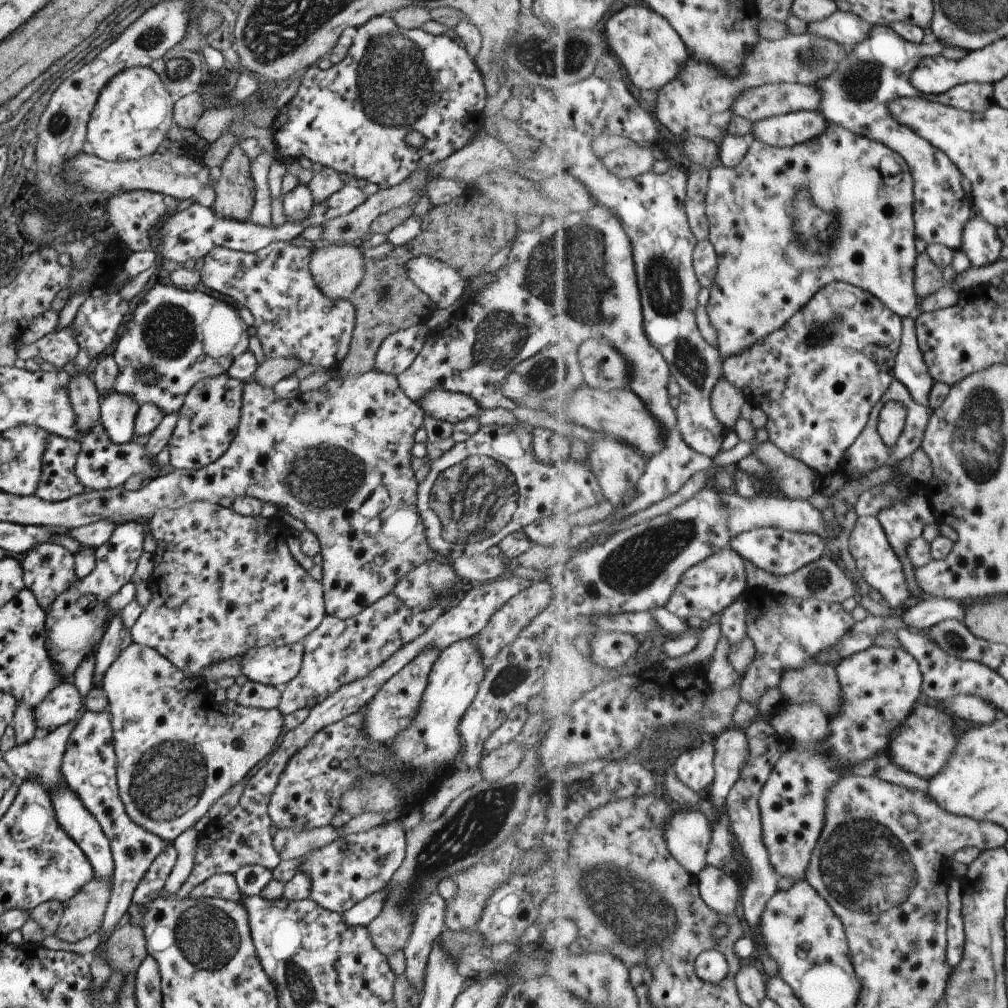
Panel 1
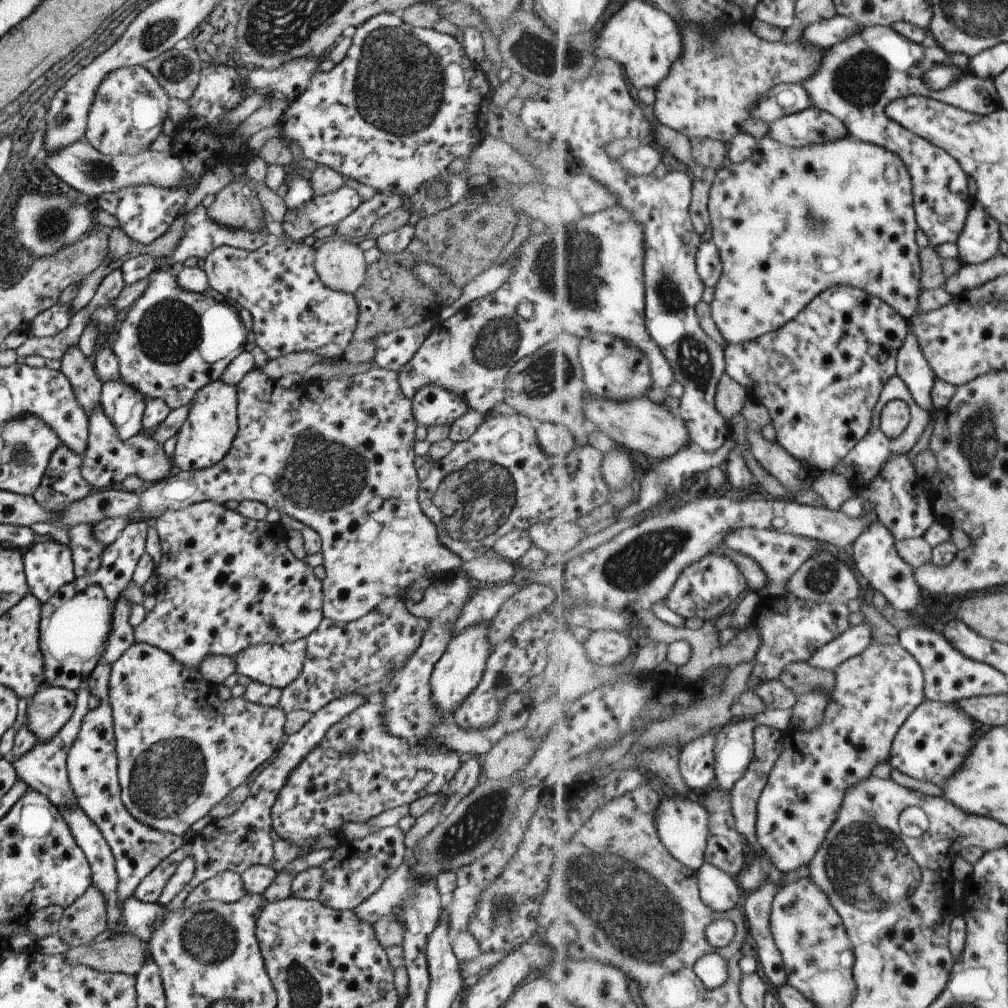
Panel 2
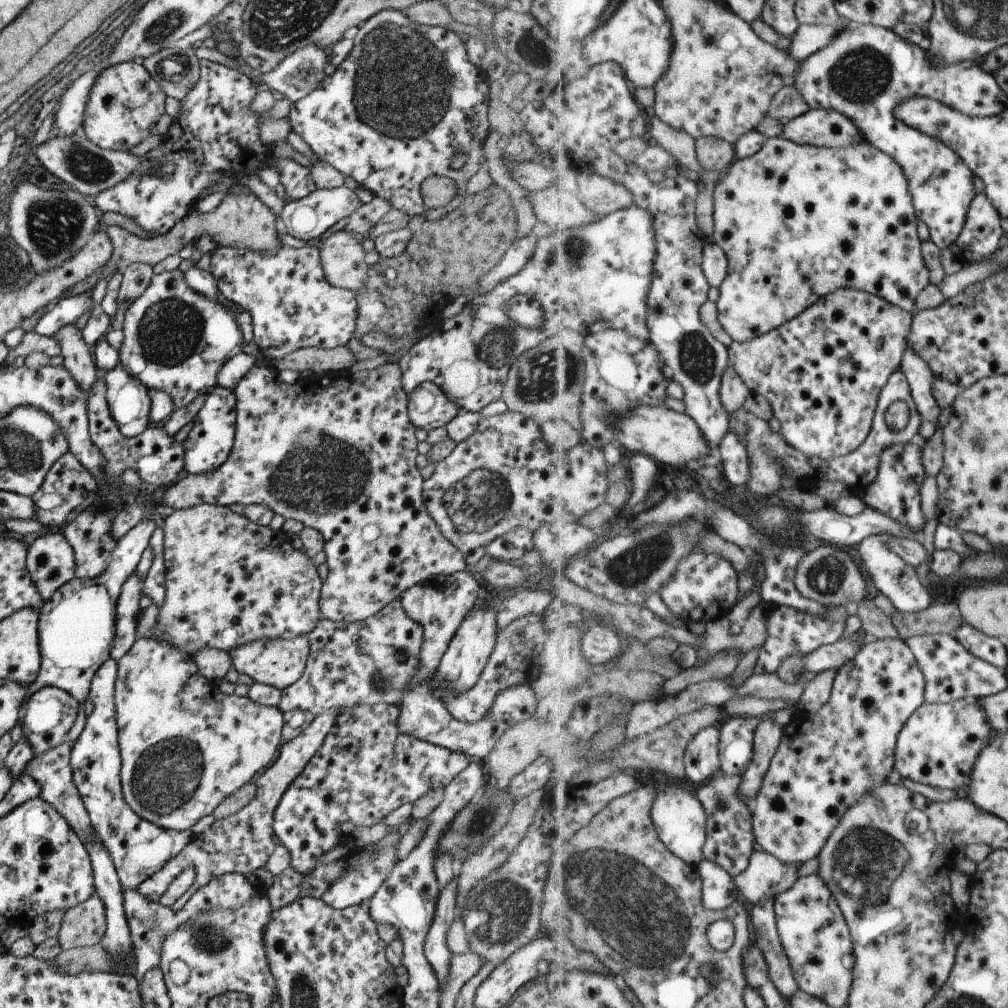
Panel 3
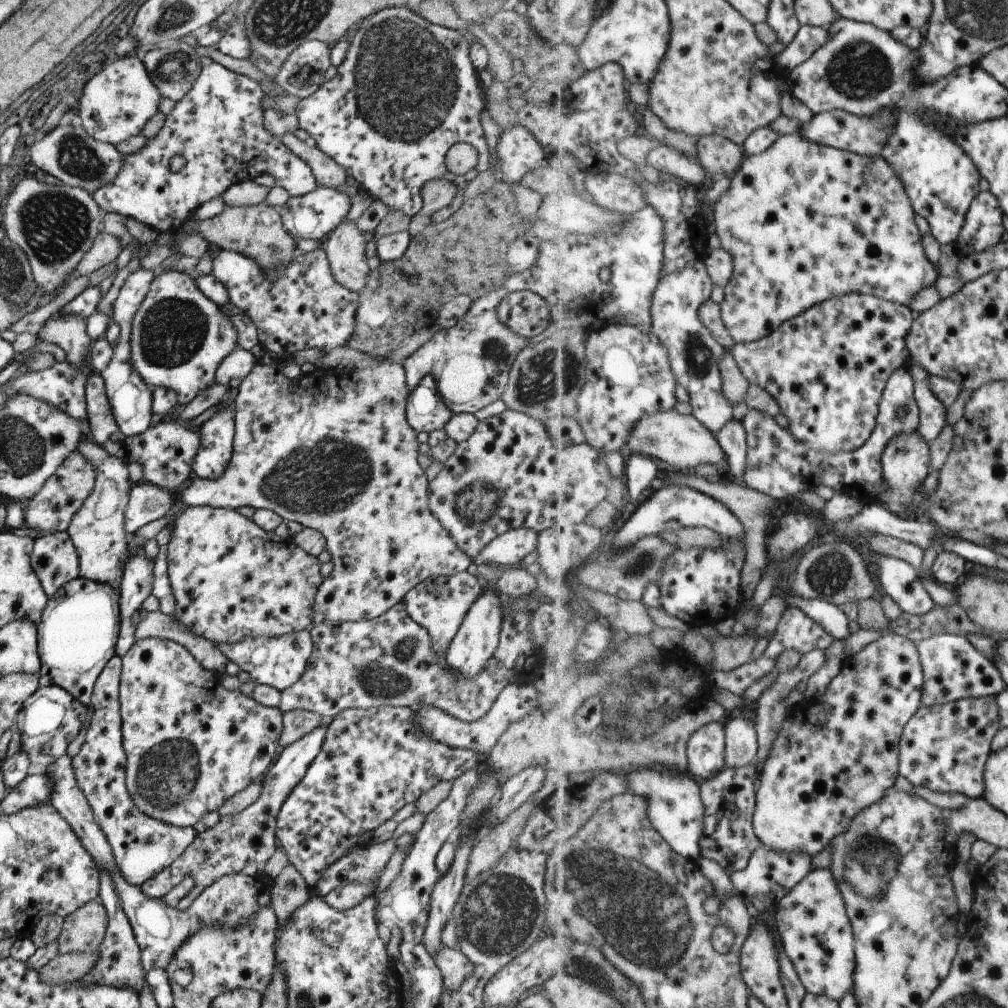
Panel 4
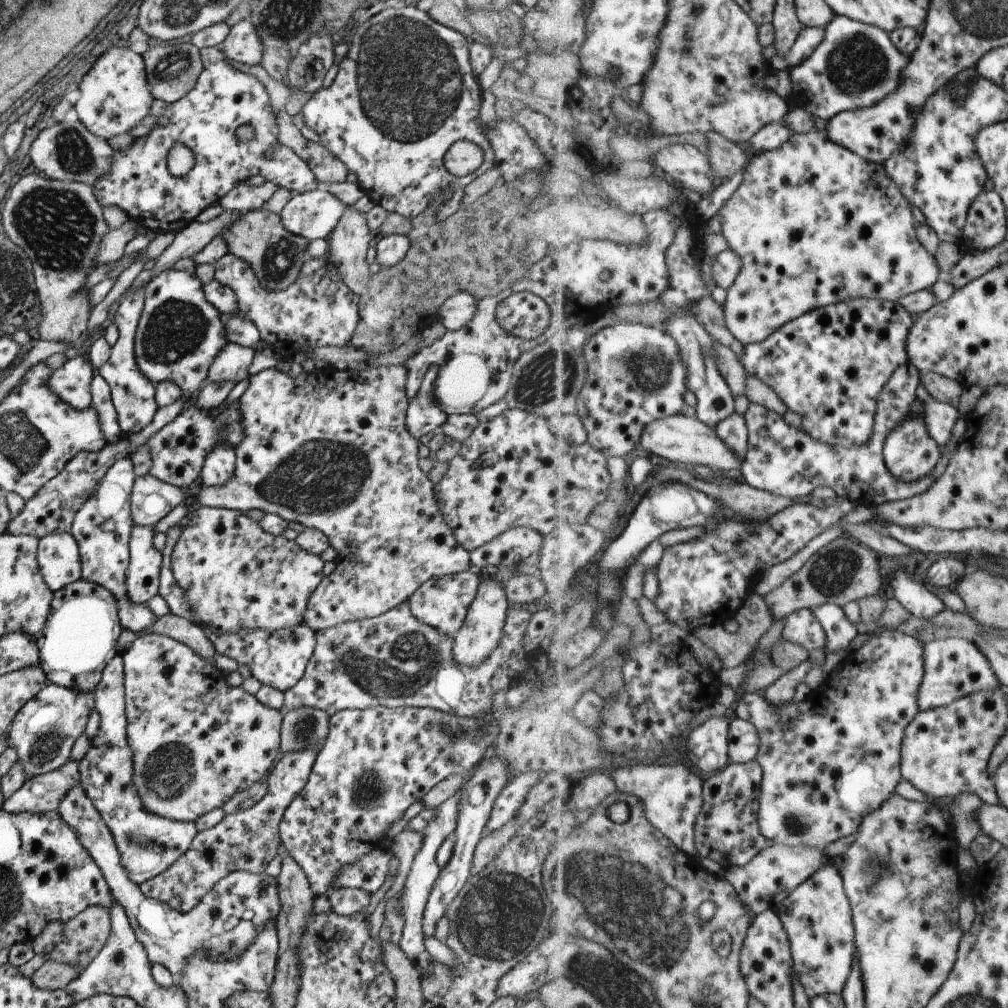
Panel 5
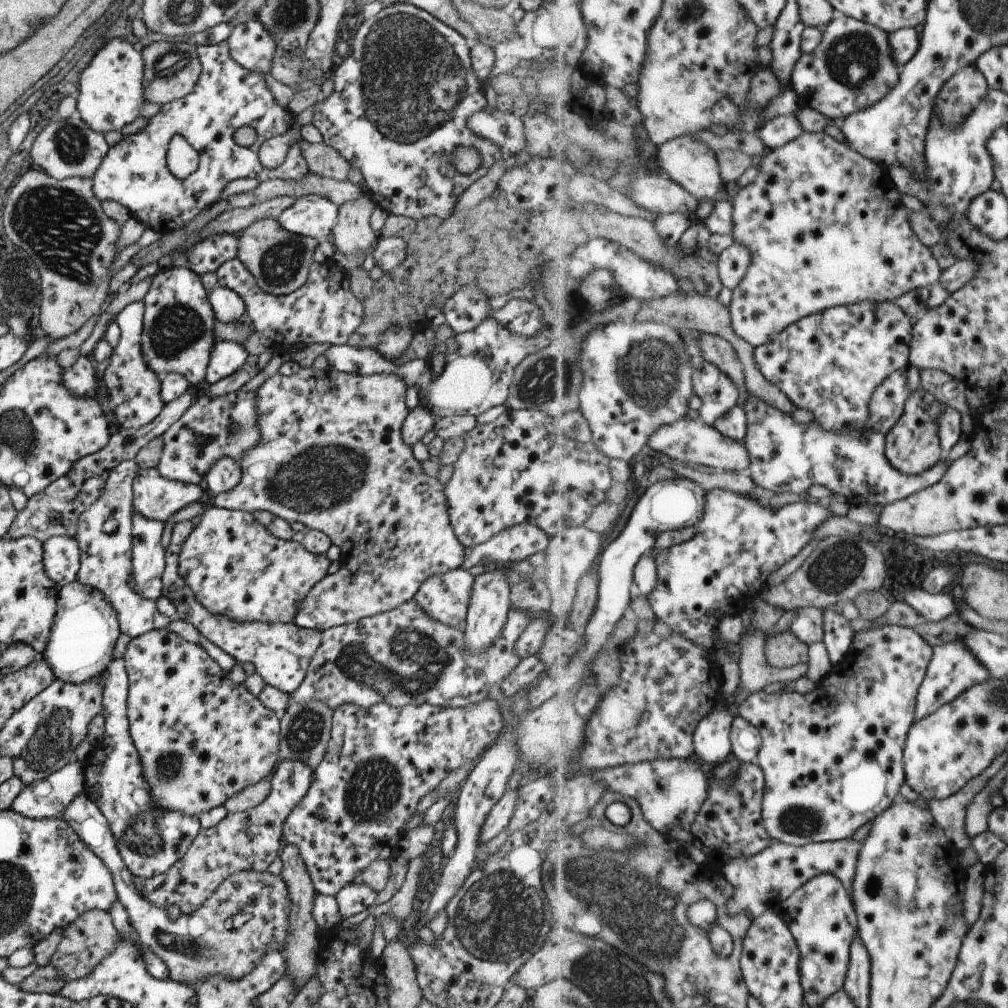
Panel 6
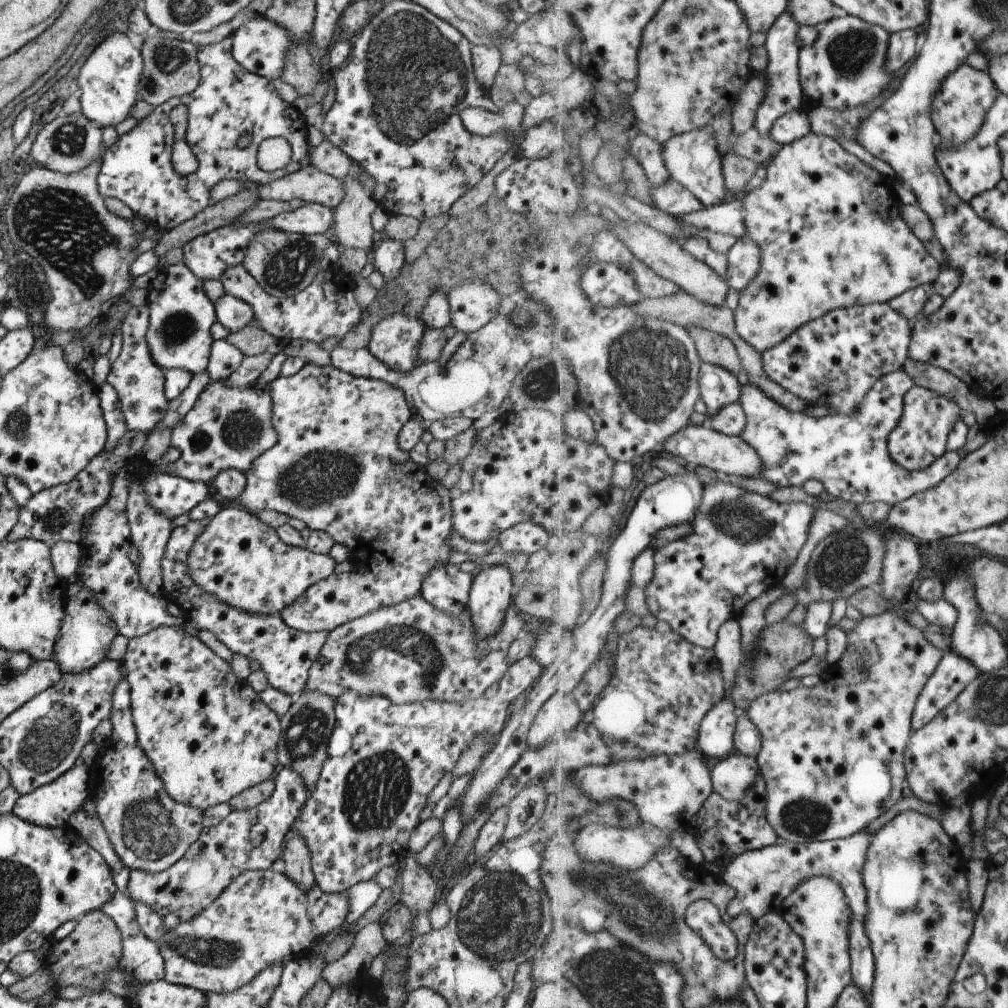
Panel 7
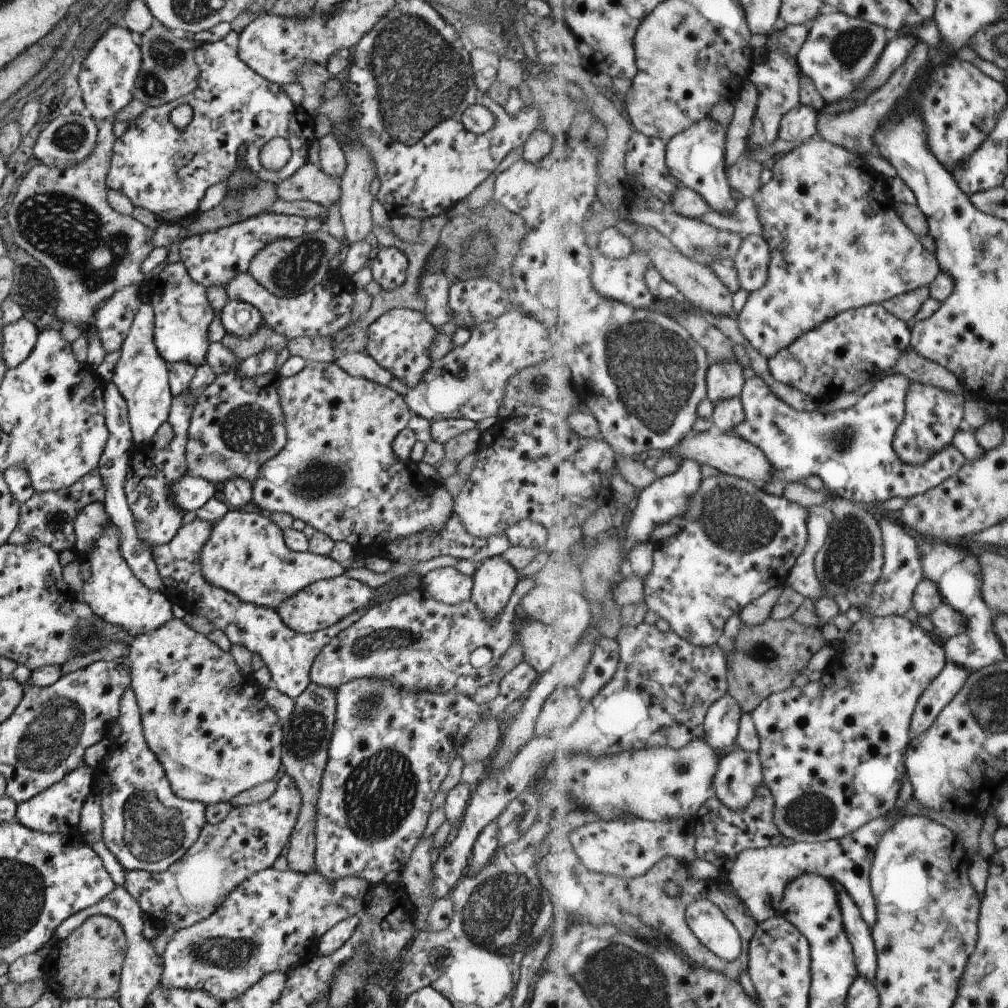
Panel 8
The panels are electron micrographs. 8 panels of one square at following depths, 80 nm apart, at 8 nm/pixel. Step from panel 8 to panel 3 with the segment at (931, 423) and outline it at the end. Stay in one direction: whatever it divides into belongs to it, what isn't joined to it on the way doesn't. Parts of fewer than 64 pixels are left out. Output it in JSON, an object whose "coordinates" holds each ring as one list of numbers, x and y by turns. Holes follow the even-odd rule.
{"coordinates":[[911,443,891,445,882,454,882,466,878,473,878,480,870,486,863,500,867,505,907,524,920,537,923,526,927,524,927,518,921,508,919,488,921,488,920,484,923,484,926,476,923,447]]}

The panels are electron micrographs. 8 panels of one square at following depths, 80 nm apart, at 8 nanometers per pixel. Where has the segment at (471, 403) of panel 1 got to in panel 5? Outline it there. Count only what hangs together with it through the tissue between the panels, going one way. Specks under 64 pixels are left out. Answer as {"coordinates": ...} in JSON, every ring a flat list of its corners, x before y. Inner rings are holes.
{"coordinates":[[429,366,421,379,419,390,408,401,404,414,404,423,414,439,436,432,445,422,446,415,434,401,434,382,437,366]]}

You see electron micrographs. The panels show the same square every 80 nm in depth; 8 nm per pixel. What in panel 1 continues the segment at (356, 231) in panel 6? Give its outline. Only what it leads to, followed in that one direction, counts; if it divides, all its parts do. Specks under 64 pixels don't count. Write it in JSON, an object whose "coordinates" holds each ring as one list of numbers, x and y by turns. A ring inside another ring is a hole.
{"coordinates":[[319,243,310,254,308,269,327,298,350,300,362,279,364,261,357,243]]}

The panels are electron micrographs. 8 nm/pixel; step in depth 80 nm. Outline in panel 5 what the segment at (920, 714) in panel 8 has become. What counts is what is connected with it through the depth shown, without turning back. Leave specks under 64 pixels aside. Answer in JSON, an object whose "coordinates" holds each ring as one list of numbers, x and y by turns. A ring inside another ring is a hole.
{"coordinates":[[959,637,935,639,923,644,925,650,925,676,919,686,919,702,921,711,949,706,958,698,971,693,987,692,998,689,1001,684,986,654,974,642]]}

